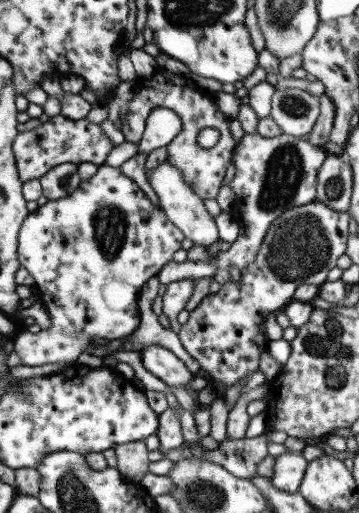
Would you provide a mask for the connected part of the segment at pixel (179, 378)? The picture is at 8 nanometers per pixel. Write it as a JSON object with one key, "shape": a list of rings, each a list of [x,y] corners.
{"shape":[[[147,345],[139,352],[141,365],[167,386],[189,388],[193,373],[179,359],[159,345]]]}

